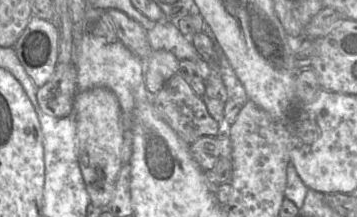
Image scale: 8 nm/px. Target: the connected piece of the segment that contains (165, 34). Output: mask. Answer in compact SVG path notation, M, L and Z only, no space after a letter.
M166 19L156 22L151 30L147 31L148 41L153 51L165 50L173 53L178 60L197 60L198 51L191 43L192 37L185 37L175 23Z

